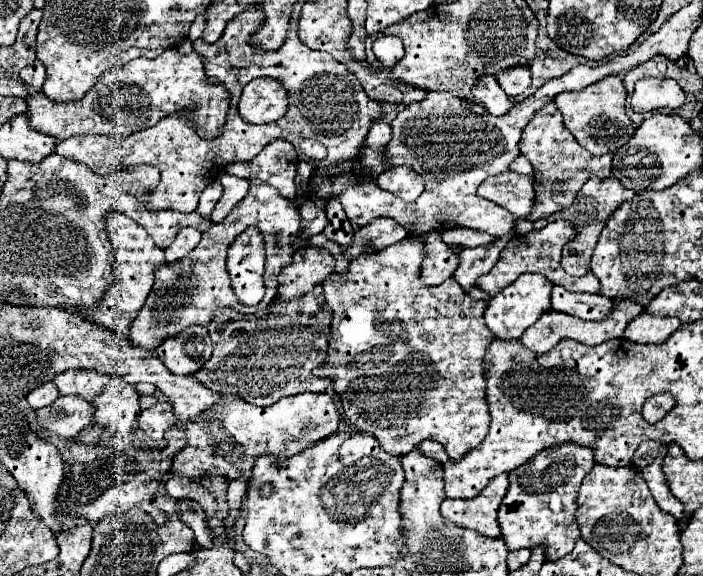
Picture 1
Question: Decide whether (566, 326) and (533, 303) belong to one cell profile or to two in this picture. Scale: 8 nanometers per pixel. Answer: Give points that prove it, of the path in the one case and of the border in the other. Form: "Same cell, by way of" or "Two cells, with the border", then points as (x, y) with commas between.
Two cells, with the border (520, 339), (526, 332), (526, 329), (534, 325), (544, 313), (551, 310)

